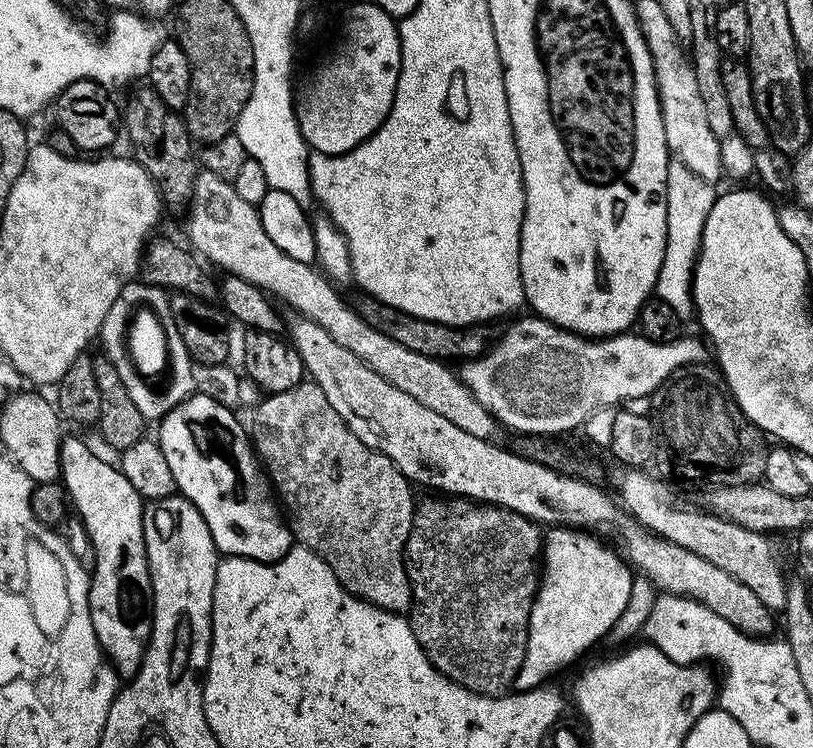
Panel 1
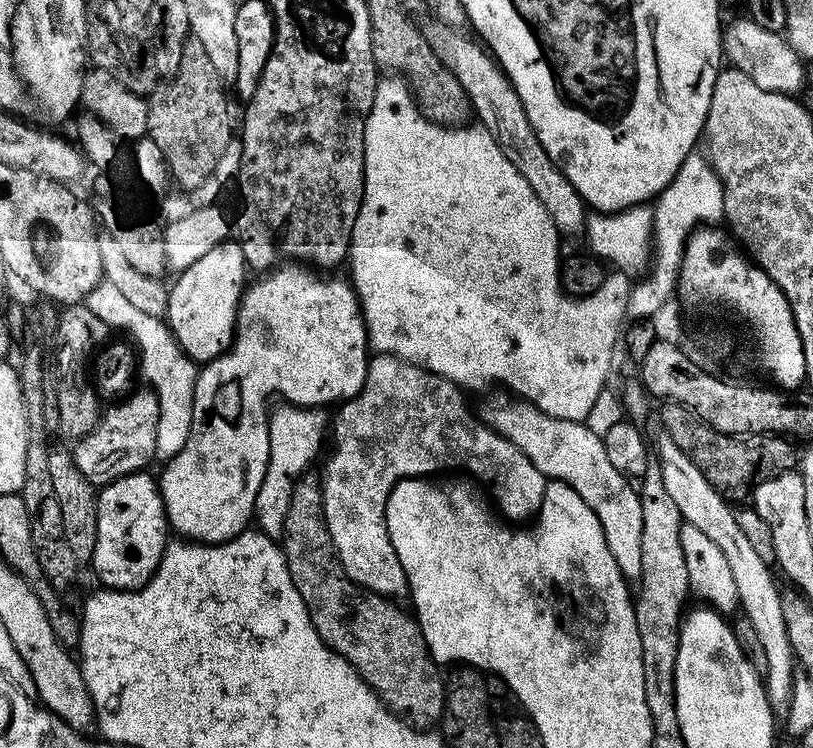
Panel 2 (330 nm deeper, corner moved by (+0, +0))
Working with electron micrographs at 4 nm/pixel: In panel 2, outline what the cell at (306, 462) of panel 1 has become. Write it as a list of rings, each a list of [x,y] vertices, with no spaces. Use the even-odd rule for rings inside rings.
[[[315,475],[301,476],[294,486],[290,498],[290,510],[286,510],[282,547],[290,570],[290,578],[298,594],[302,594],[302,602],[306,602],[310,622],[314,622],[314,630],[318,630],[326,647],[352,663],[354,670],[372,687],[385,708],[392,709],[397,716],[416,726],[432,726],[435,720],[437,723],[444,715],[446,684],[443,679],[440,681],[440,676],[436,673],[438,665],[428,653],[428,647],[423,634],[420,633],[415,615],[408,613],[407,616],[396,605],[399,603],[393,602],[386,596],[369,594],[348,579],[336,556],[336,551],[332,548],[332,539],[320,505],[320,481]]]

